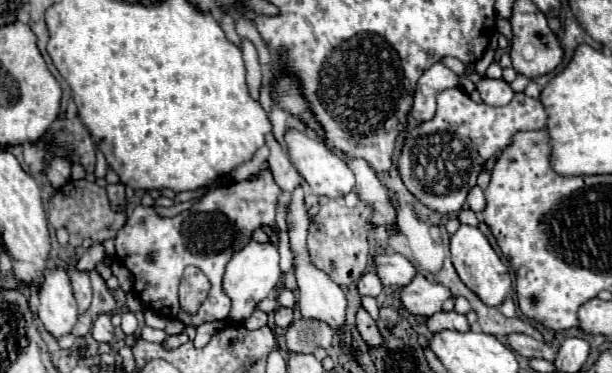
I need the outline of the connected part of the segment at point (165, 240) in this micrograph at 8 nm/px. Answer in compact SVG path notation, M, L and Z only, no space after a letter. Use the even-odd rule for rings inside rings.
M265 167L245 181L217 187L201 201L197 201L191 211L183 211L175 217L161 217L155 207L137 205L115 237L115 257L123 267L131 271L133 279L139 279L135 283L141 285L135 285L135 289L139 289L139 297L147 307L163 313L167 311L165 315L175 317L185 327L199 327L207 321L225 321L229 313L229 297L225 297L225 293L221 291L225 265L233 257L233 253L241 251L253 239L255 229L261 229L265 225L273 233L279 231L279 225L275 221L279 195L281 187L275 183L271 169ZM197 211L211 213L203 215ZM147 255L153 257L153 263L147 261ZM187 265L197 265L211 283L209 297L201 305L199 315L185 315L179 309L179 277Z

